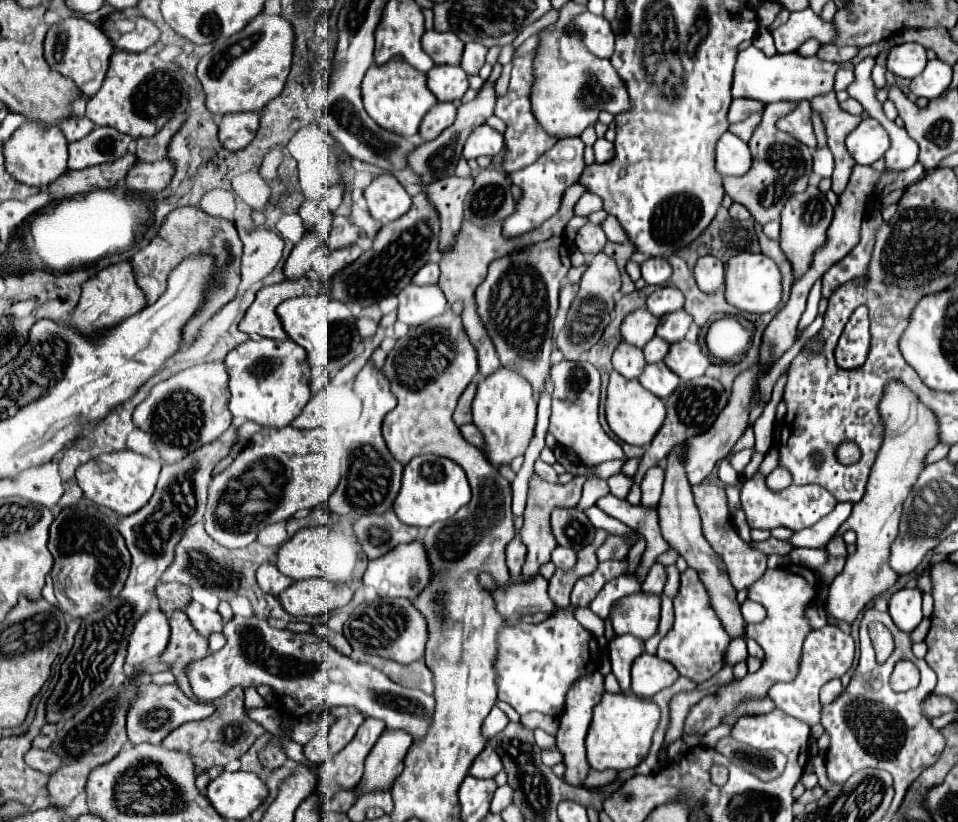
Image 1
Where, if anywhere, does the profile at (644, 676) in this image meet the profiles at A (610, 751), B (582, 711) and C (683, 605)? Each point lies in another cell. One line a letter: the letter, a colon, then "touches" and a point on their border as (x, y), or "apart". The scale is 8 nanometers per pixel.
A: touches (640, 695)
B: apart
C: touches (670, 663)

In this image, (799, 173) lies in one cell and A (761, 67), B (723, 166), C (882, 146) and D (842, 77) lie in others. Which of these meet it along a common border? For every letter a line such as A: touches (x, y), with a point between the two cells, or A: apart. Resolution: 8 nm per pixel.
A: touches (780, 101)
B: touches (749, 167)
C: apart
D: apart

